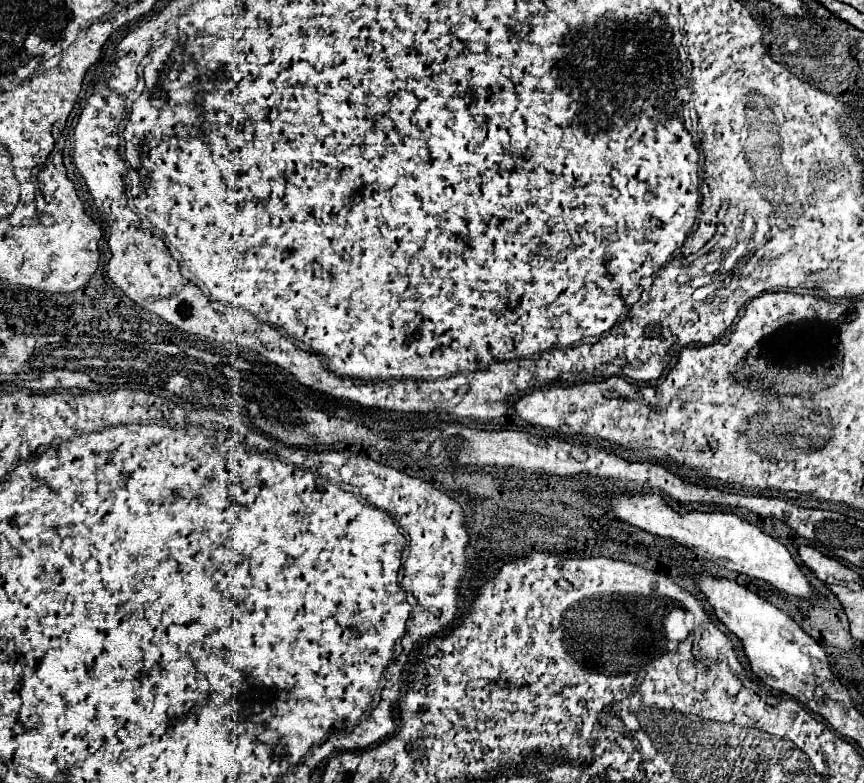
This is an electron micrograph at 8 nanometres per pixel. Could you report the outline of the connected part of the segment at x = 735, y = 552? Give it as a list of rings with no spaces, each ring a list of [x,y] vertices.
[[[620,495],[610,501],[614,507],[616,515],[626,521],[628,525],[640,527],[648,533],[660,535],[660,537],[670,537],[686,547],[690,547],[694,553],[698,553],[704,559],[710,559],[726,569],[744,573],[754,579],[762,579],[770,583],[774,589],[784,591],[794,597],[820,597],[820,593],[810,585],[808,577],[802,573],[802,569],[794,563],[792,553],[786,549],[784,543],[778,539],[762,533],[758,527],[742,521],[740,517],[732,513],[698,513],[692,511],[688,515],[678,515],[672,507],[668,507],[660,495]]]

